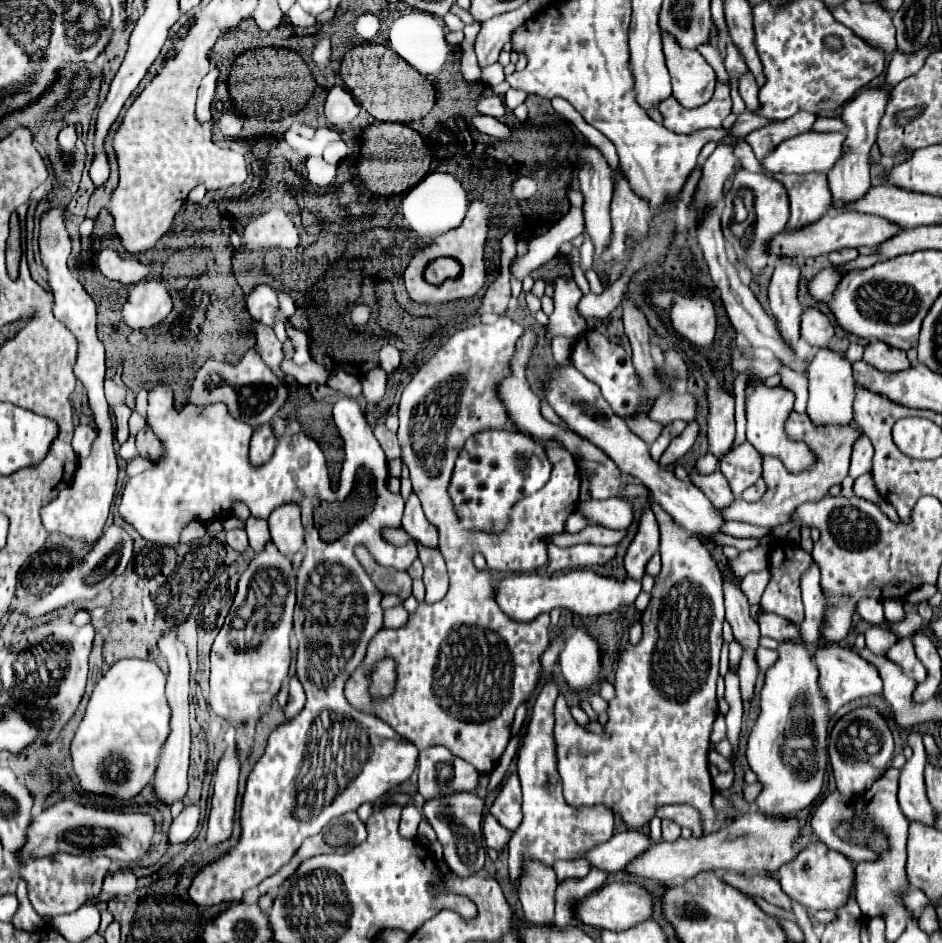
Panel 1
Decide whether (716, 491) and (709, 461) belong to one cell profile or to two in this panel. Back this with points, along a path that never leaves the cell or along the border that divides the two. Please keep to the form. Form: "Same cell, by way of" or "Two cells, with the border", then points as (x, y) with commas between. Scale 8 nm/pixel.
Two cells, with the border (696, 464), (698, 470), (700, 472), (703, 472), (704, 474), (709, 474), (710, 472), (718, 470)

